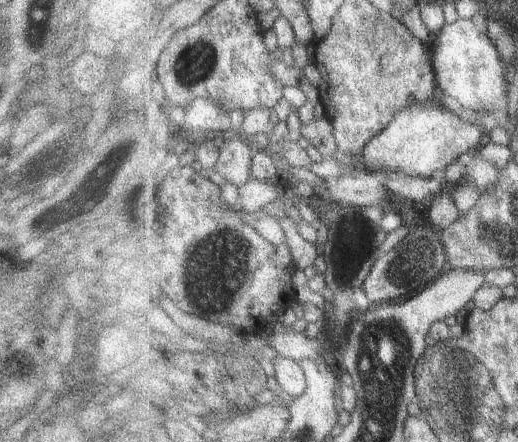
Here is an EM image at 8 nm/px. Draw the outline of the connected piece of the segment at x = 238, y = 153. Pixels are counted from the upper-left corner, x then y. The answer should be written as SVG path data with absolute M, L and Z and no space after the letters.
M229 133L220 146L220 159L214 168L228 183L245 184L252 178L254 153L249 139L237 133Z

